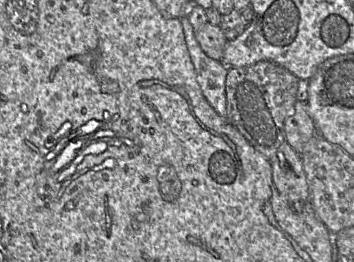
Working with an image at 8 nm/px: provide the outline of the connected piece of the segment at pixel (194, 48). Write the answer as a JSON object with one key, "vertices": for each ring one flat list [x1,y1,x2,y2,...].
{"vertices":[[187,16,180,18,180,21,201,92,216,113,224,119,227,117,225,80,228,68,203,52]]}

